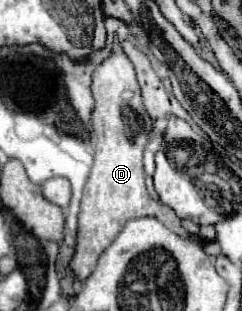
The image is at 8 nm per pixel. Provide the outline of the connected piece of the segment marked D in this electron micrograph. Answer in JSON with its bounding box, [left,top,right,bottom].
[71,39,191,281]

